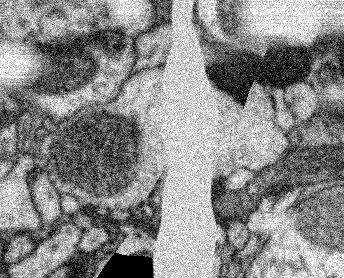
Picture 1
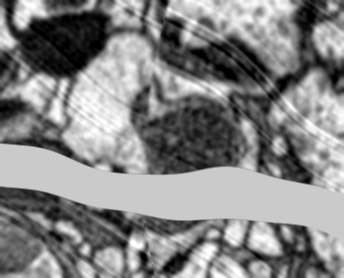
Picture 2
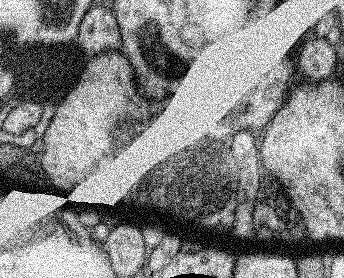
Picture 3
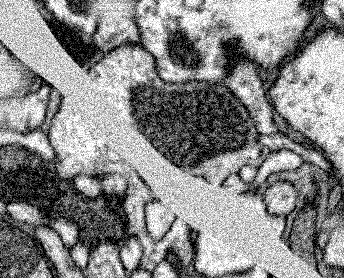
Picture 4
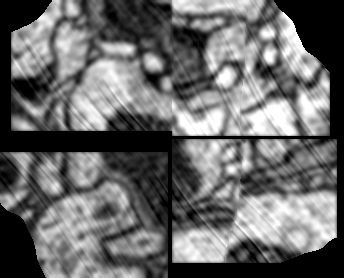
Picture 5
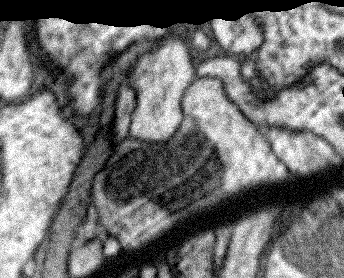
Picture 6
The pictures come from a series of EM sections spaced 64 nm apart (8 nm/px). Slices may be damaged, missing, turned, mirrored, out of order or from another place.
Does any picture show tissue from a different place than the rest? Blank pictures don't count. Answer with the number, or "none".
none

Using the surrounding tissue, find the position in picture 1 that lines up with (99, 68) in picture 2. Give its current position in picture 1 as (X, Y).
(227, 100)

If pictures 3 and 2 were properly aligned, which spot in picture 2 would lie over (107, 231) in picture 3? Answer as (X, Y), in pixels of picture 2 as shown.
(91, 248)

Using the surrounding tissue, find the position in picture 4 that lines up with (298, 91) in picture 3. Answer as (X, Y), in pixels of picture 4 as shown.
(323, 39)

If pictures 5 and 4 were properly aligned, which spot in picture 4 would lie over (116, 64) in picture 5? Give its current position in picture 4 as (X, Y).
(64, 147)

